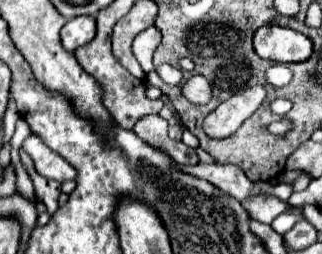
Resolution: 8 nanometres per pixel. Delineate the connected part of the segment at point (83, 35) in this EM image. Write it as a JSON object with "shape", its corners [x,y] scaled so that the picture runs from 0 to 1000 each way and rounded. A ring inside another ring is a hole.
{"shape":[[[230,67],[193,106],[186,146],[193,146],[199,193],[224,209],[298,146],[298,75],[292,67]]]}

